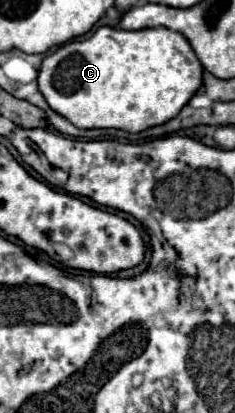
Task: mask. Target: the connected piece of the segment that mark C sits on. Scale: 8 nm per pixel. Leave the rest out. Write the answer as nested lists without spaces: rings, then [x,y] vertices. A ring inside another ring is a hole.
[[[99,27],[91,37],[69,41],[47,55],[41,63],[37,83],[49,107],[79,129],[113,127],[127,133],[139,133],[173,119],[197,93],[197,89],[201,87],[201,77],[203,67],[189,41],[173,29],[147,27],[125,31],[119,27]]]

